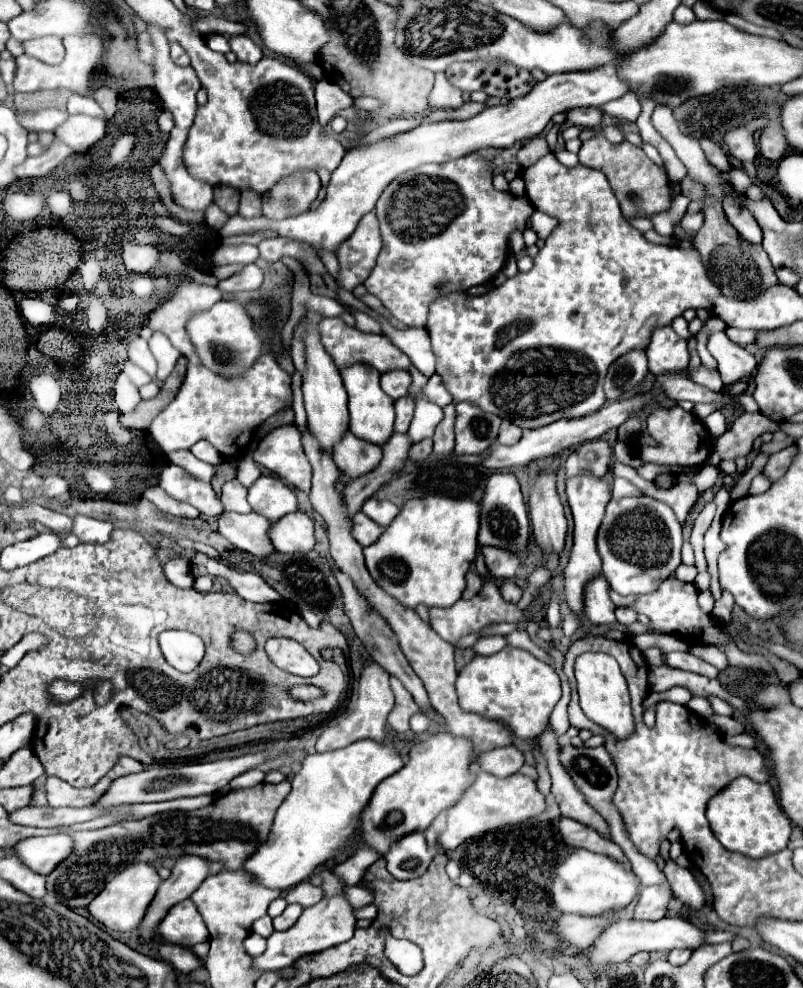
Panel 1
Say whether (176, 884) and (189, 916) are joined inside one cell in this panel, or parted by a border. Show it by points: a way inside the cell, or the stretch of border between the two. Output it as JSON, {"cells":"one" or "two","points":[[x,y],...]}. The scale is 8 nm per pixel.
{"cells":"two","points":[[156,934],[156,929],[168,913],[168,910],[171,910],[182,900],[191,899]]}

